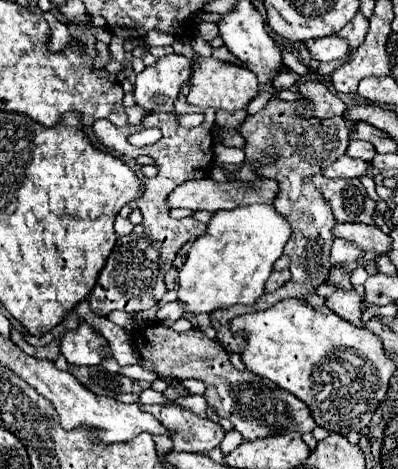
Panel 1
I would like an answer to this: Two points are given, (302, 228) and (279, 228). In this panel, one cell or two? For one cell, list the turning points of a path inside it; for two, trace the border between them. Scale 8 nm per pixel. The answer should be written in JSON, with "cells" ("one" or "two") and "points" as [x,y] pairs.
{"cells":"two","points":[[274,203],[277,212],[282,214],[291,225],[292,234],[287,245],[284,247],[284,253]]}

